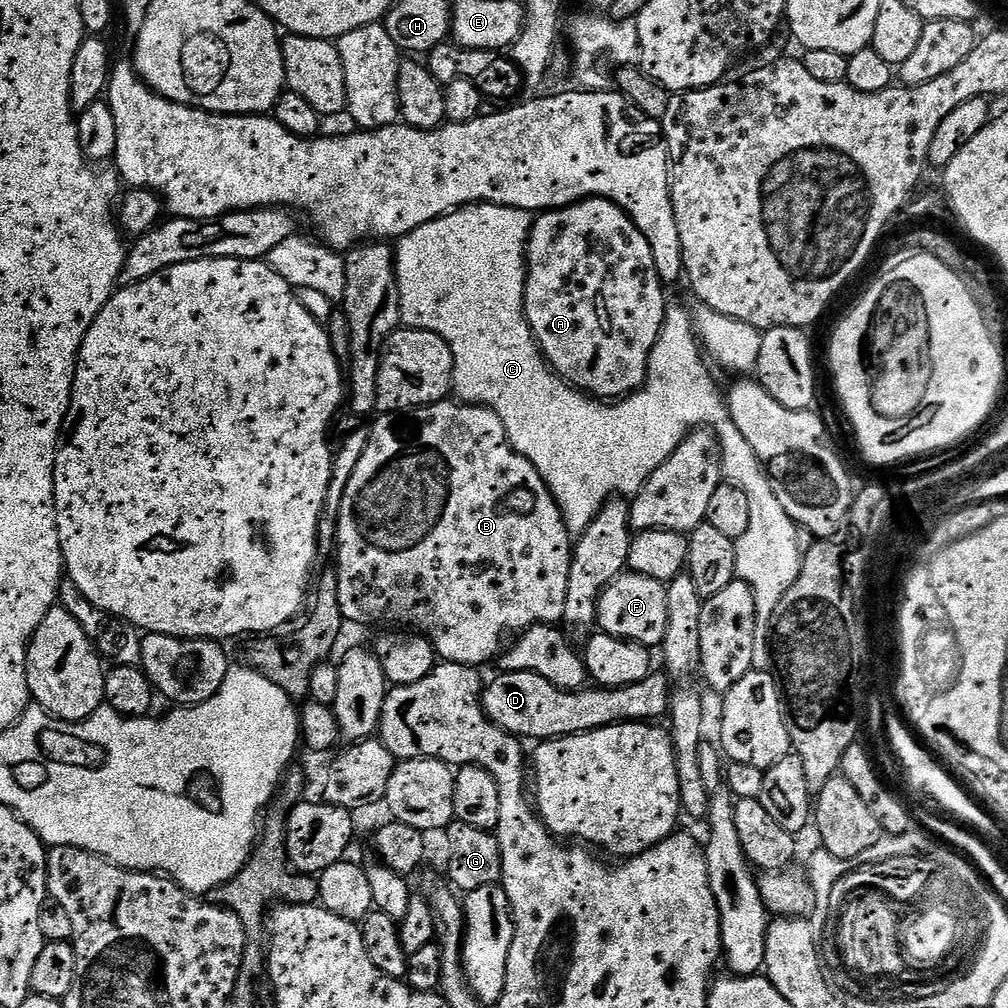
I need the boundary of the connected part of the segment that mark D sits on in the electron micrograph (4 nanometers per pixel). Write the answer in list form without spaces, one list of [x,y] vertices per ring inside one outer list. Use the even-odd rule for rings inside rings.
[[[504,672],[497,680],[487,681],[482,692],[484,713],[502,730],[512,736],[519,736],[525,741],[543,742],[556,740],[560,736],[577,736],[583,732],[593,732],[611,724],[625,722],[656,722],[659,716],[670,708],[670,680],[667,675],[650,674],[642,678],[642,682],[622,686],[621,688],[602,688],[599,686],[585,686],[577,691],[568,692],[559,688],[533,672]]]

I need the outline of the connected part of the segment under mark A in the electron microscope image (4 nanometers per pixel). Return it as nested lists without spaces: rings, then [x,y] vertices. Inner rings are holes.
[[[579,200],[567,208],[541,212],[533,219],[526,253],[524,313],[544,359],[572,387],[611,402],[632,395],[644,385],[648,359],[664,325],[664,291],[646,234],[612,201]]]

